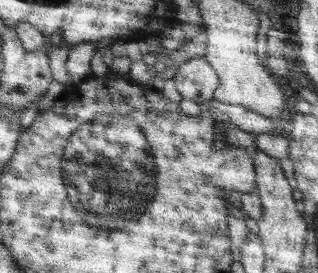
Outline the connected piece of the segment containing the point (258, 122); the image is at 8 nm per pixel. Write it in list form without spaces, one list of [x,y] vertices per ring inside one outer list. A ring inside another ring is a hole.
[[[214,98],[209,103],[215,109],[226,114],[231,122],[242,131],[255,135],[279,133],[280,128],[277,128],[276,123],[273,123],[269,117],[263,117],[260,113],[255,113],[255,111],[251,111],[242,105],[222,103]]]

